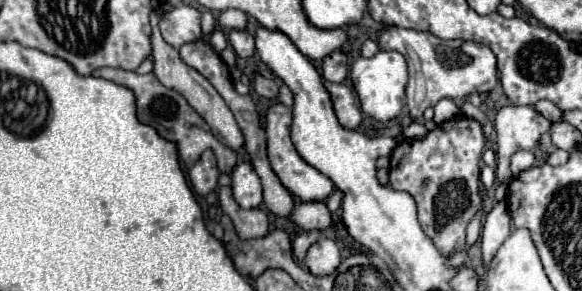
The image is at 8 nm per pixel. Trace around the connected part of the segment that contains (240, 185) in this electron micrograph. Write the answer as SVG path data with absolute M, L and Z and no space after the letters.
M240 163L232 171L232 191L234 199L242 209L254 209L262 203L260 177L254 173L250 163Z

